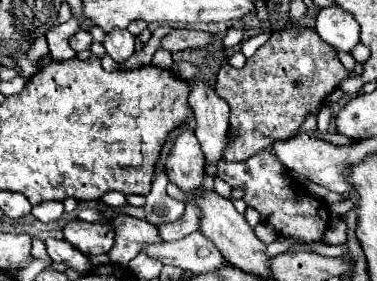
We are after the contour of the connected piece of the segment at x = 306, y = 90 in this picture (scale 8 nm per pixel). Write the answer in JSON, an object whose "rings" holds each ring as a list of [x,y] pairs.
{"rings":[[[292,25],[290,29],[276,31],[272,37],[246,61],[244,69],[224,65],[218,71],[216,93],[230,105],[230,145],[226,147],[226,161],[242,161],[252,157],[258,149],[268,149],[274,139],[288,139],[298,133],[304,119],[318,111],[324,99],[348,77],[348,69],[340,63],[338,53],[326,45],[310,27]]]}

